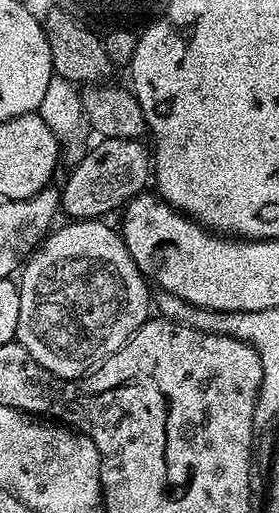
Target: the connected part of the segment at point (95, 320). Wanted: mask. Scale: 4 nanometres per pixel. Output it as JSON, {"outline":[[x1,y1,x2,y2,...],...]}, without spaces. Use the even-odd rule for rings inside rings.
{"outline":[[82,219,69,221,66,224,66,227,59,228,60,226,58,226,56,229,50,230,41,246,25,260,19,272,19,325,17,326,16,342,21,343,23,349,27,349,27,353,31,353,31,357,35,357,35,361,39,361,39,365,43,365,43,369,47,369,57,379,80,380,90,374,89,370,92,367,93,370,100,368,103,360,117,352,144,325,146,319,150,318,151,295,149,299,150,284,147,282,146,276,135,265,120,234,114,228,112,231,107,225,108,222,100,219]]}

